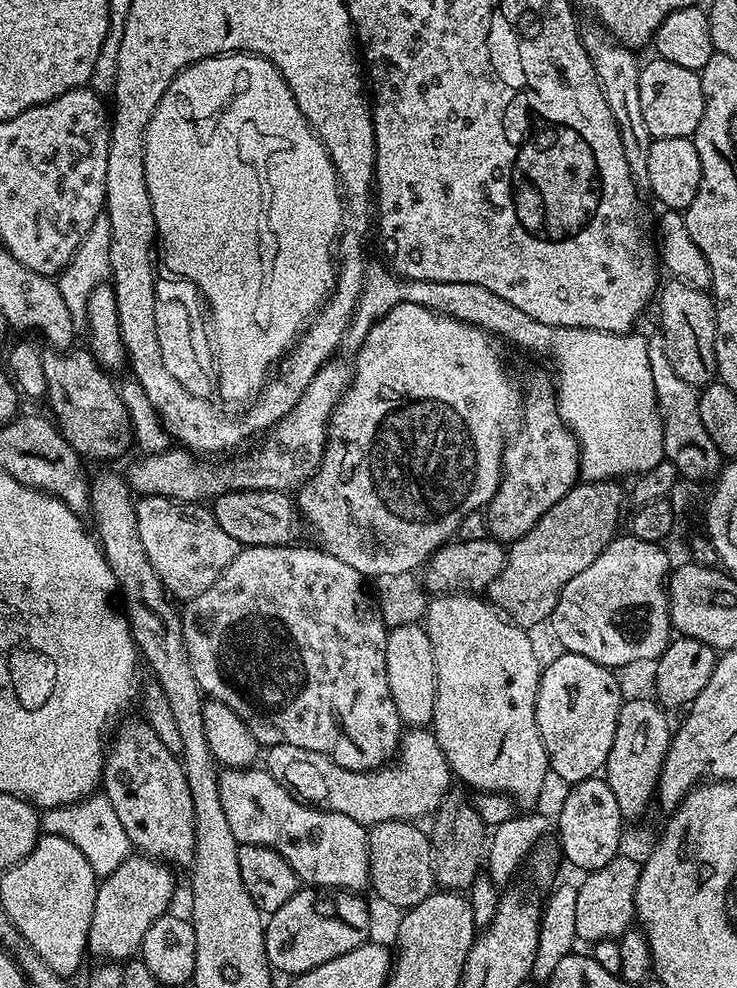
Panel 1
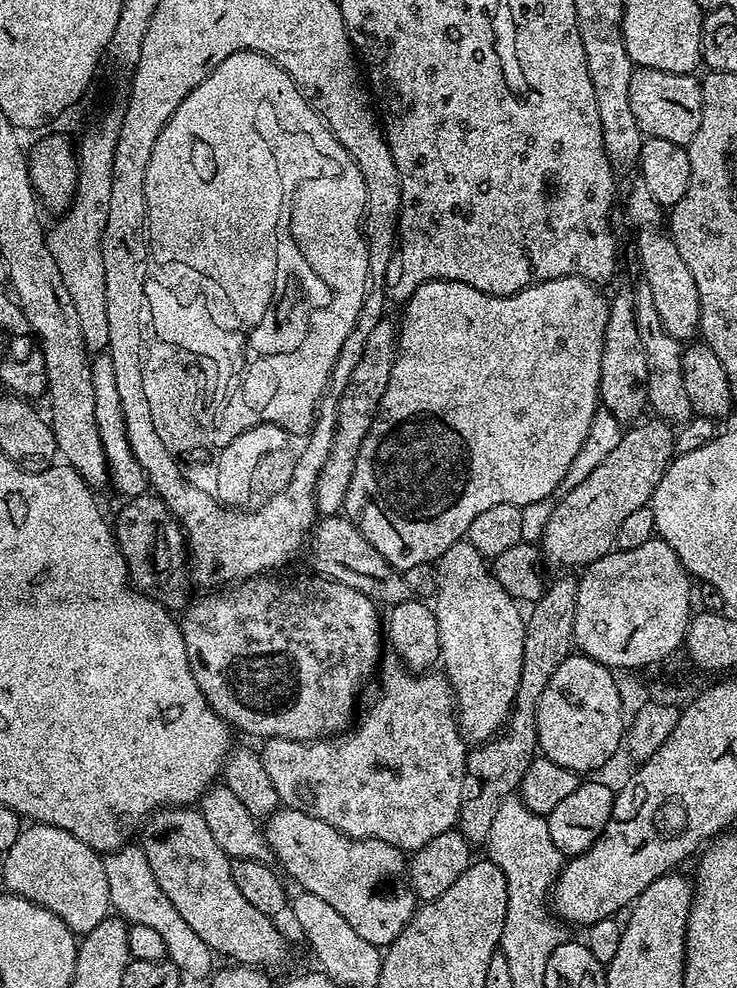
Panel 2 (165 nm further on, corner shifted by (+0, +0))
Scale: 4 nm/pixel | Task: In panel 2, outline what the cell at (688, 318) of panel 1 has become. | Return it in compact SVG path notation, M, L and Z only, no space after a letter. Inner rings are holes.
M659 227L640 228L636 236L636 256L644 270L643 283L650 286L650 294L654 297L654 307L658 310L658 318L662 318L662 326L675 340L692 342L697 339L700 330L700 299L698 286L694 286L694 277L690 274L678 246L674 246L671 235L667 231L659 232Z

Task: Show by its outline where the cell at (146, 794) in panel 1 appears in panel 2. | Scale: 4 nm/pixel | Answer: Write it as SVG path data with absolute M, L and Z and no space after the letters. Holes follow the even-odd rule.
M169 806L161 808L148 817L142 829L142 847L149 859L150 868L158 880L163 893L174 904L182 918L206 942L213 953L229 956L229 961L240 966L251 966L261 970L276 968L288 956L288 940L276 929L277 921L273 917L262 914L258 906L250 906L242 890L238 890L238 882L234 882L232 873L233 858L223 852L210 827L206 824L199 807Z

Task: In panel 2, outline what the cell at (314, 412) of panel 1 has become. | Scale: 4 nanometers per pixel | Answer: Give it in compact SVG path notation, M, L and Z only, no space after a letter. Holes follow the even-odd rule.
M385 318L370 330L368 340L364 341L364 349L353 370L349 385L341 396L339 409L338 439L328 454L328 461L321 469L316 484L315 507L321 508L324 516L335 516L343 509L346 492L354 474L354 466L358 458L358 450L362 446L362 438L372 425L372 419L380 411L380 399L386 394L386 386L390 382L390 370L394 345L398 335L398 324L395 319Z

